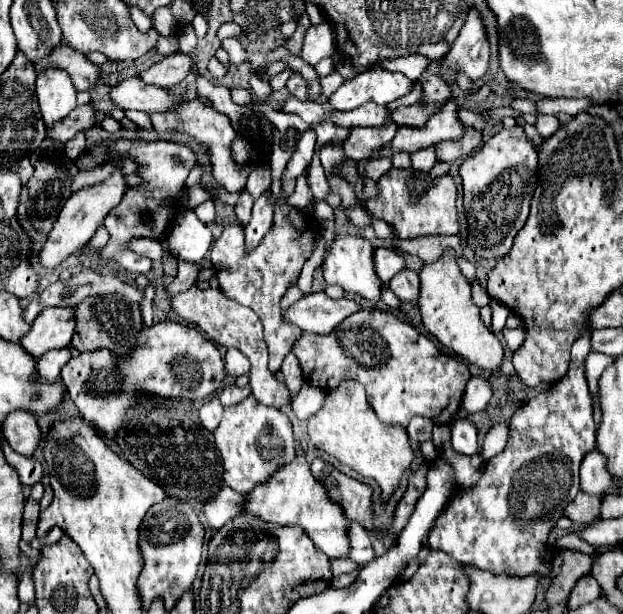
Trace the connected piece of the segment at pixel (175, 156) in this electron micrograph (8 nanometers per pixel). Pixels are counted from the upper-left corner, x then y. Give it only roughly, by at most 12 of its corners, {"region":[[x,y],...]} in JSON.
{"region":[[119,141],[143,185],[105,217],[101,255],[129,273],[151,259],[129,251],[133,237],[161,239],[195,165],[189,147]]}

